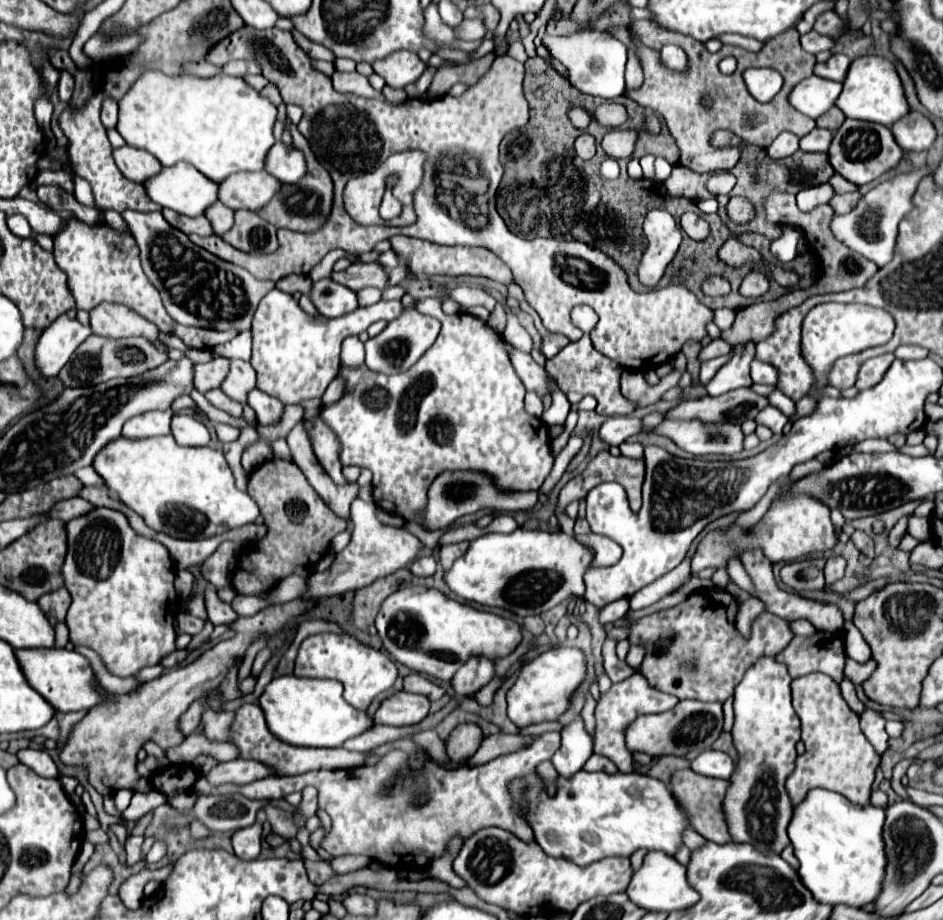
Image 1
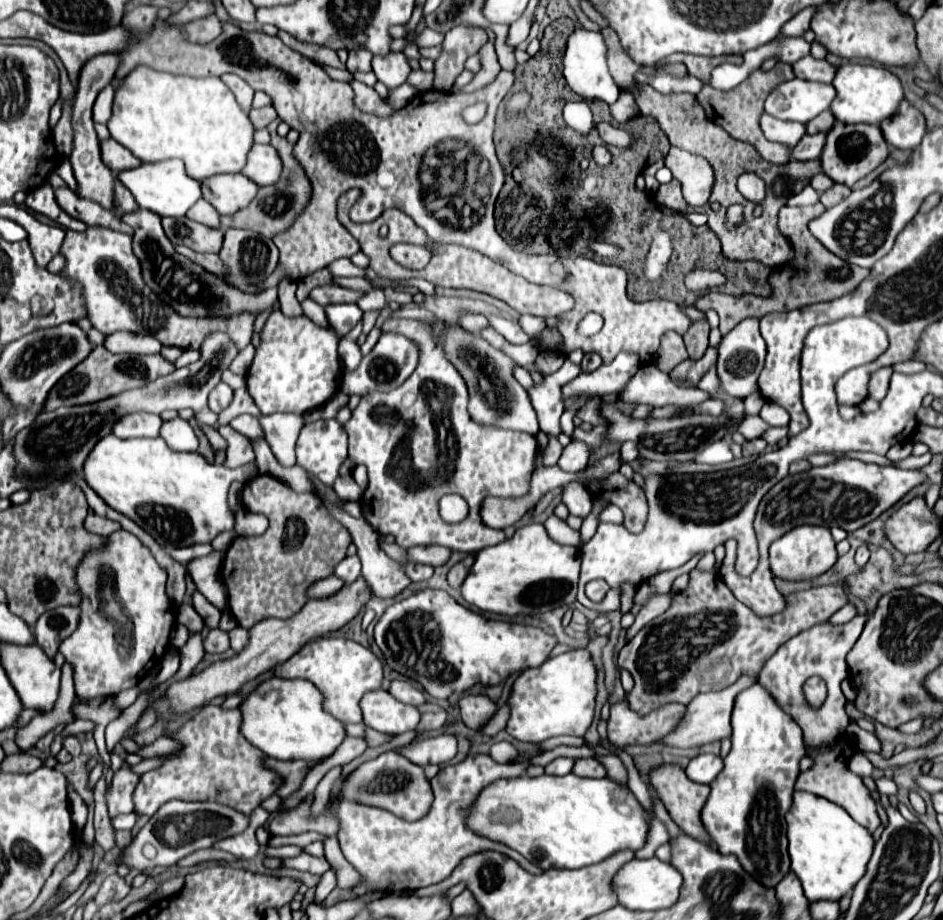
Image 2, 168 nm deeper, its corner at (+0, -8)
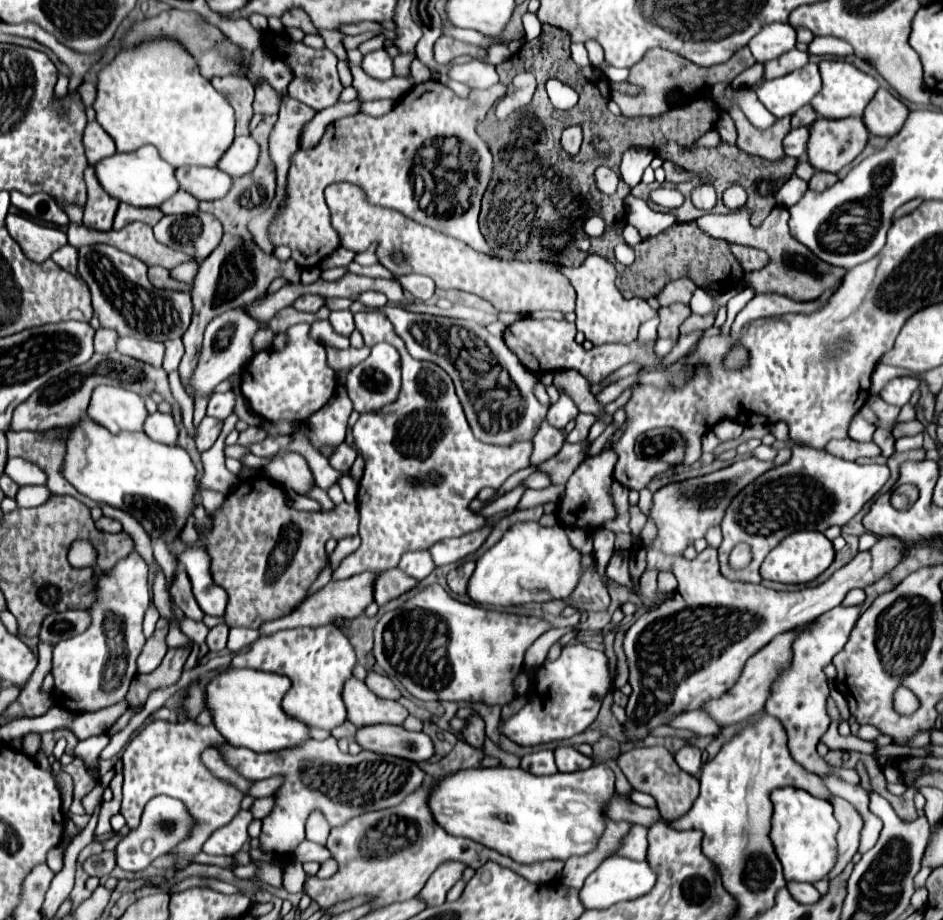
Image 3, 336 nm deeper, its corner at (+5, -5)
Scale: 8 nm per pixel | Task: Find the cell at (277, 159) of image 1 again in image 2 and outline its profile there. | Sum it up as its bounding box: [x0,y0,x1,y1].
[241,144,281,186]

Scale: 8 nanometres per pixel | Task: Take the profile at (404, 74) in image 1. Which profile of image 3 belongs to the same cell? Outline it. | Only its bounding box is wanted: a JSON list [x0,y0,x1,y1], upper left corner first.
[362,49,394,81]

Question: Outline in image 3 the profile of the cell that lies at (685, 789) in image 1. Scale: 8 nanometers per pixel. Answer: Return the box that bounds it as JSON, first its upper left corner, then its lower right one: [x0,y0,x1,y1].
[618,747,700,821]

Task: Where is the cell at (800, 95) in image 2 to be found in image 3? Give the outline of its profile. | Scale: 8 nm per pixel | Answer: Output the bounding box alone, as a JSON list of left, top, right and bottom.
[756,63,822,117]

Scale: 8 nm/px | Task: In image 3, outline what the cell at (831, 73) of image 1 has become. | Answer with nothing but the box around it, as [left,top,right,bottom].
[764,49,808,79]

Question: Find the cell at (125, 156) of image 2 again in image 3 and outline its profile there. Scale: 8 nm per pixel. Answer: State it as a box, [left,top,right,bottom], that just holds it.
[82,123,116,165]

